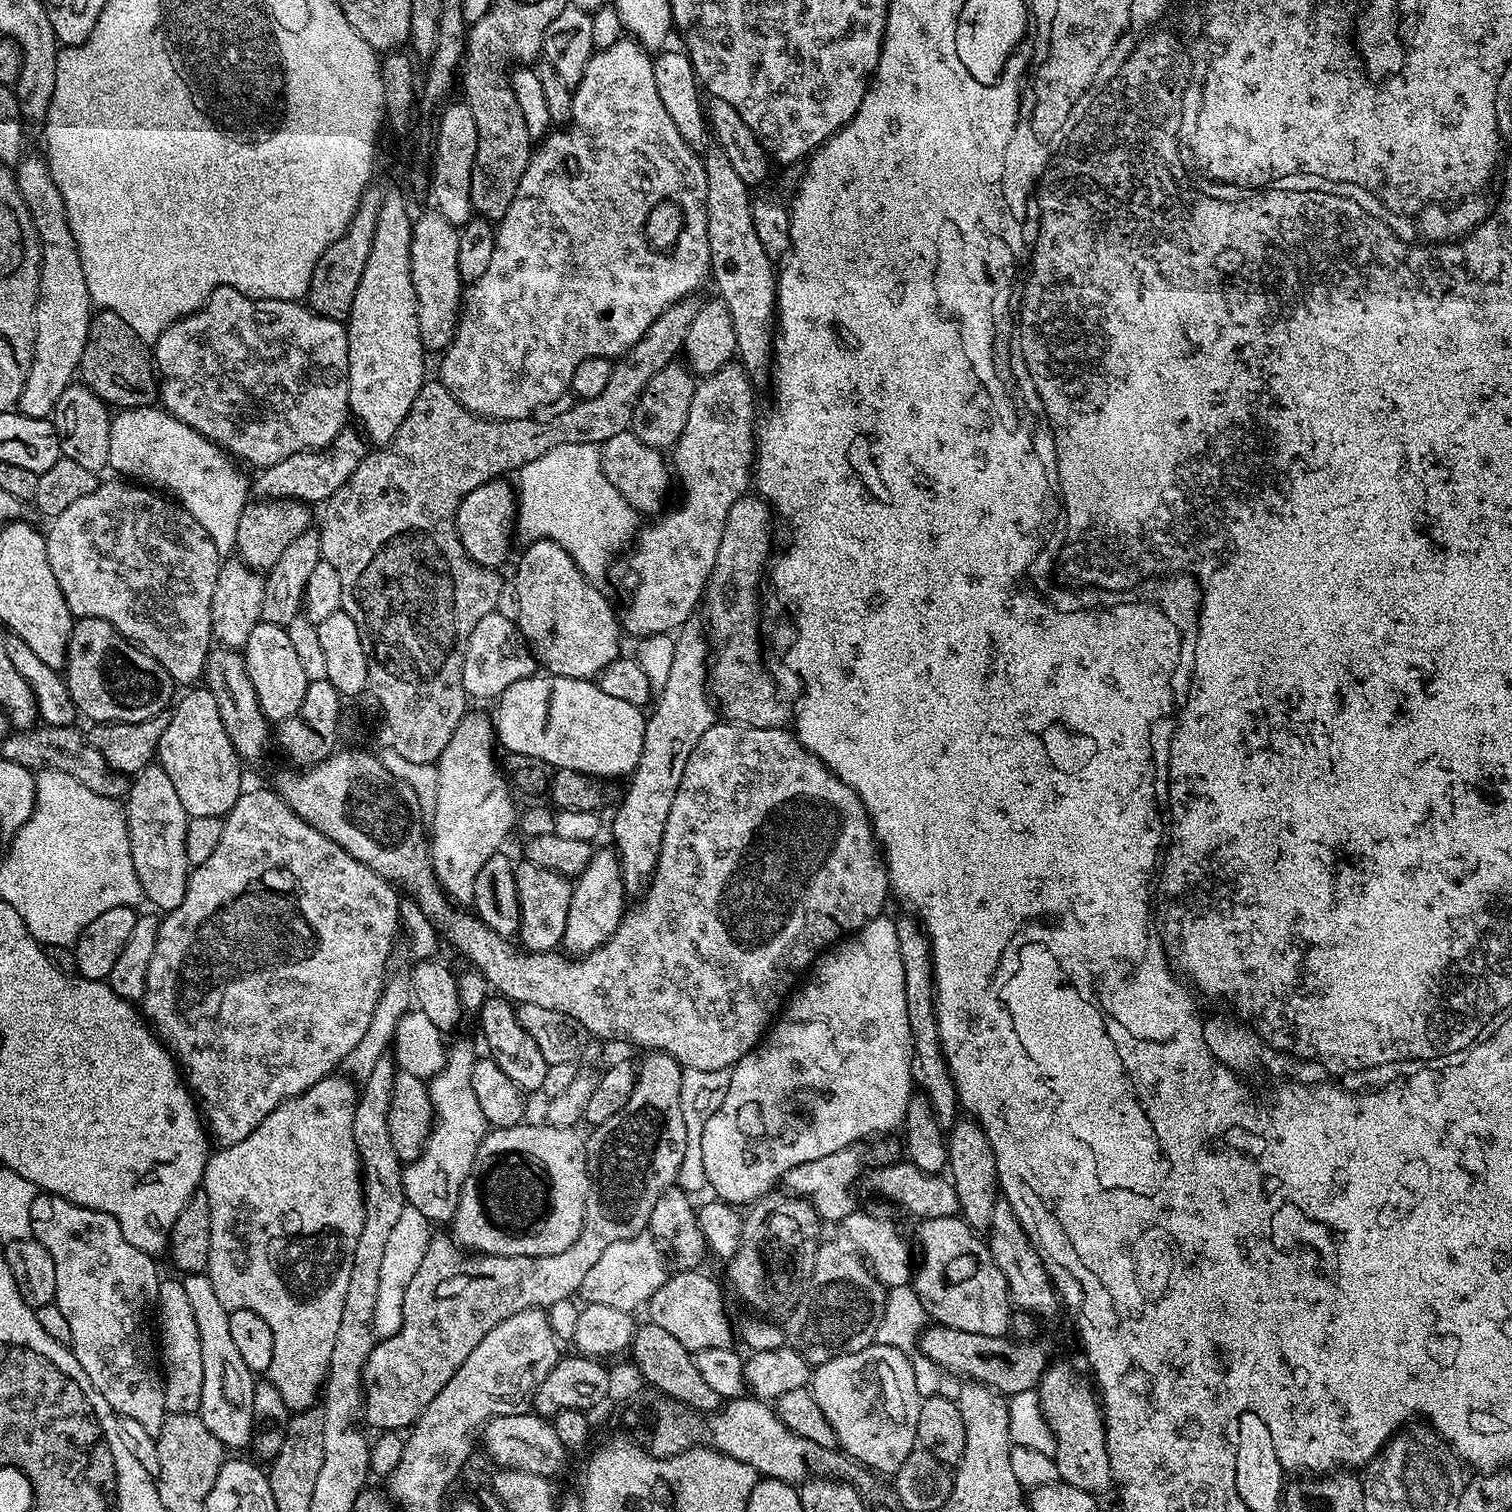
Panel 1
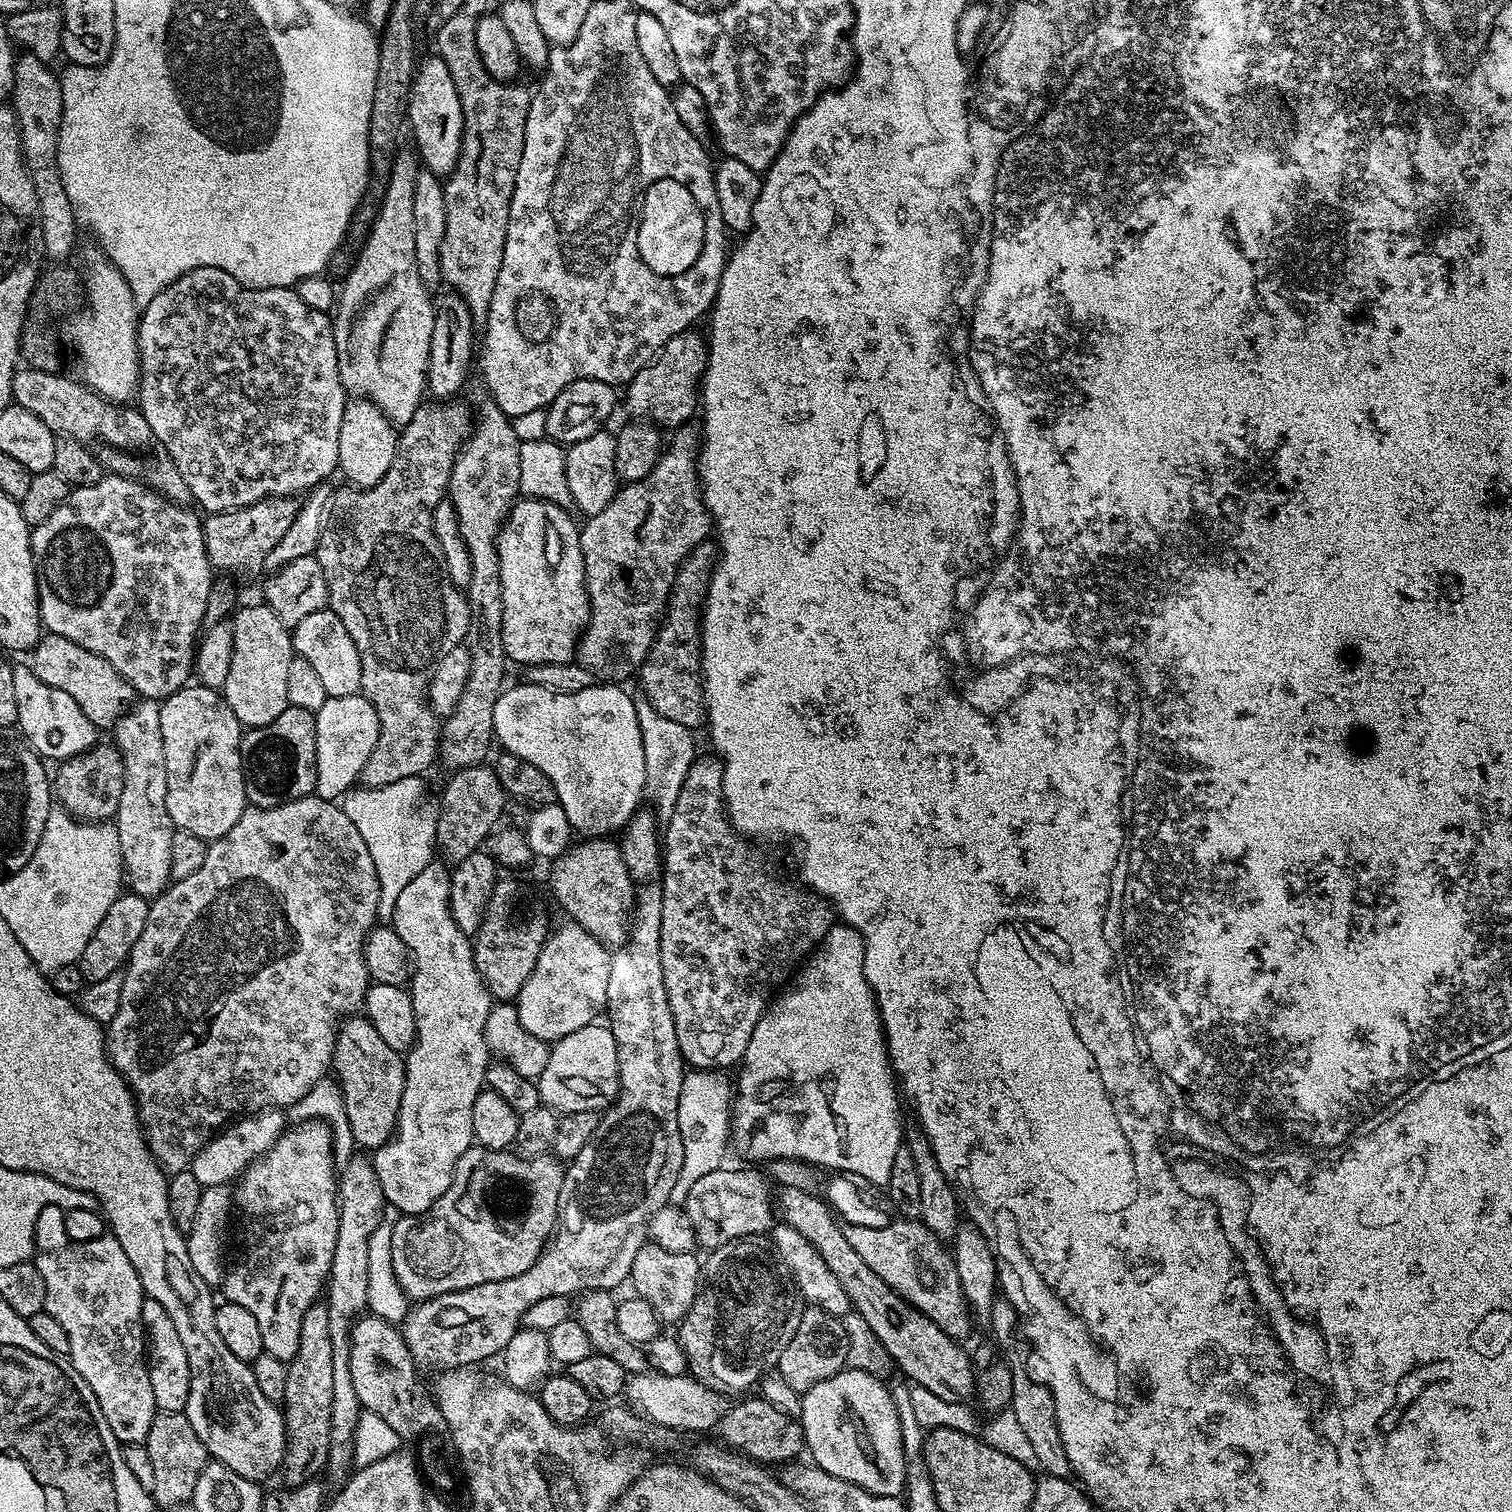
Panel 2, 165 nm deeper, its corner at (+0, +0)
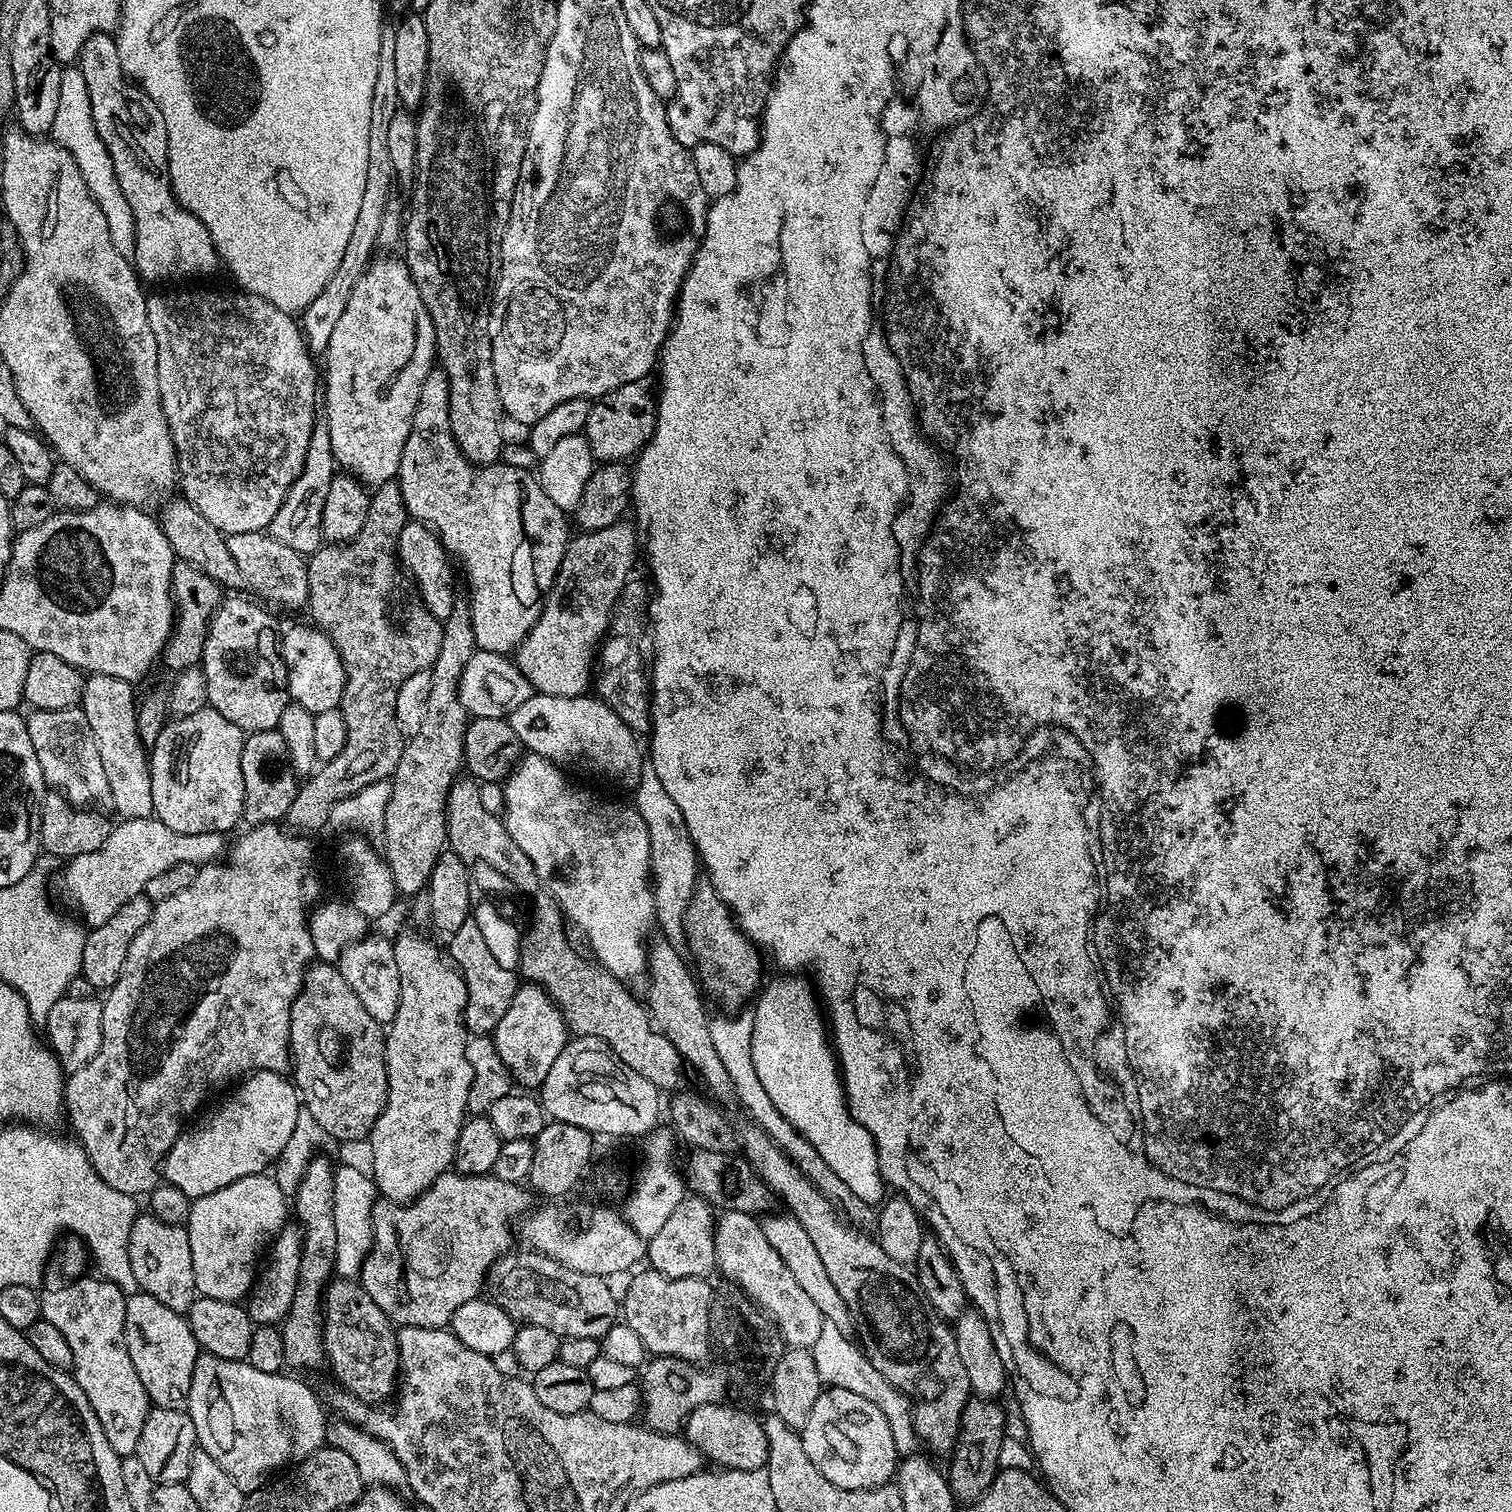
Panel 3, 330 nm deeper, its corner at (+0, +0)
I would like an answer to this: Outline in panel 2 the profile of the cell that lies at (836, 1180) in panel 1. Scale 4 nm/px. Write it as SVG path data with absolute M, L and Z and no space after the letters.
M721 1166L718 1170L702 1174L702 1178L690 1186L690 1194L682 1202L697 1245L704 1250L740 1240L744 1236L759 1237L759 1232L767 1233L774 1224L774 1188L768 1176L760 1170L751 1172L748 1168L728 1167Z

